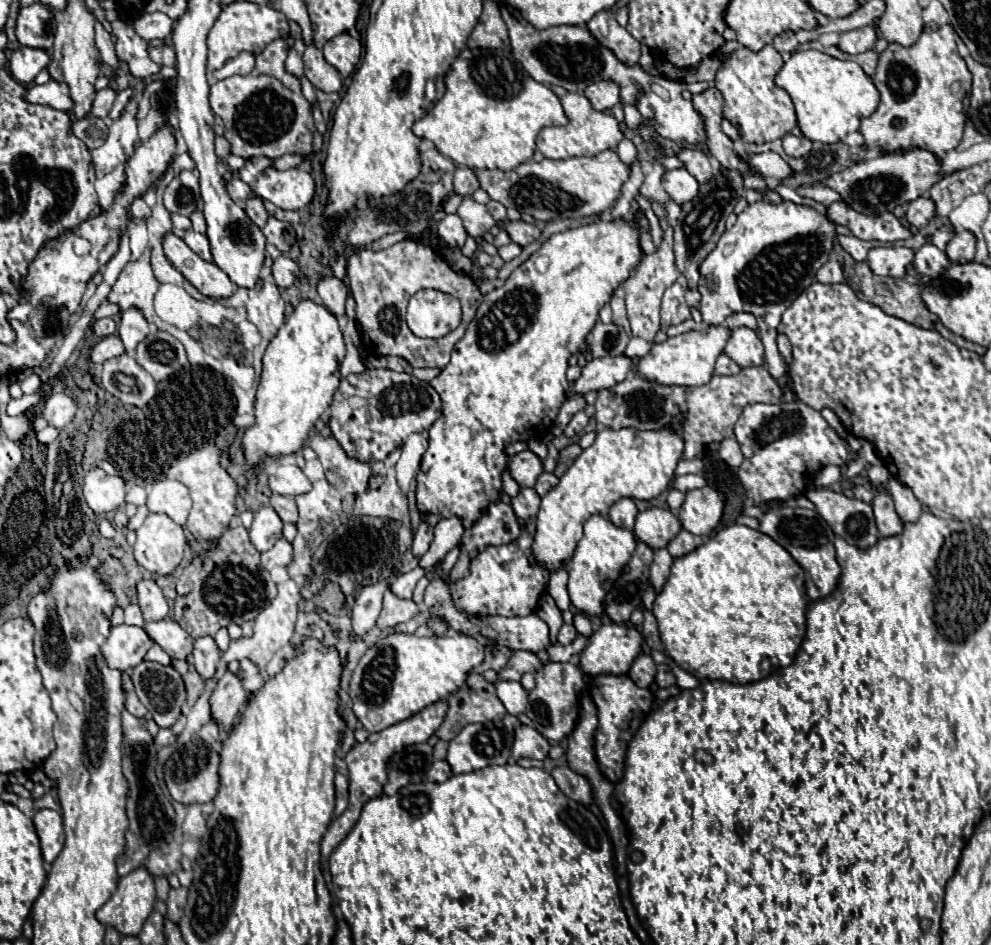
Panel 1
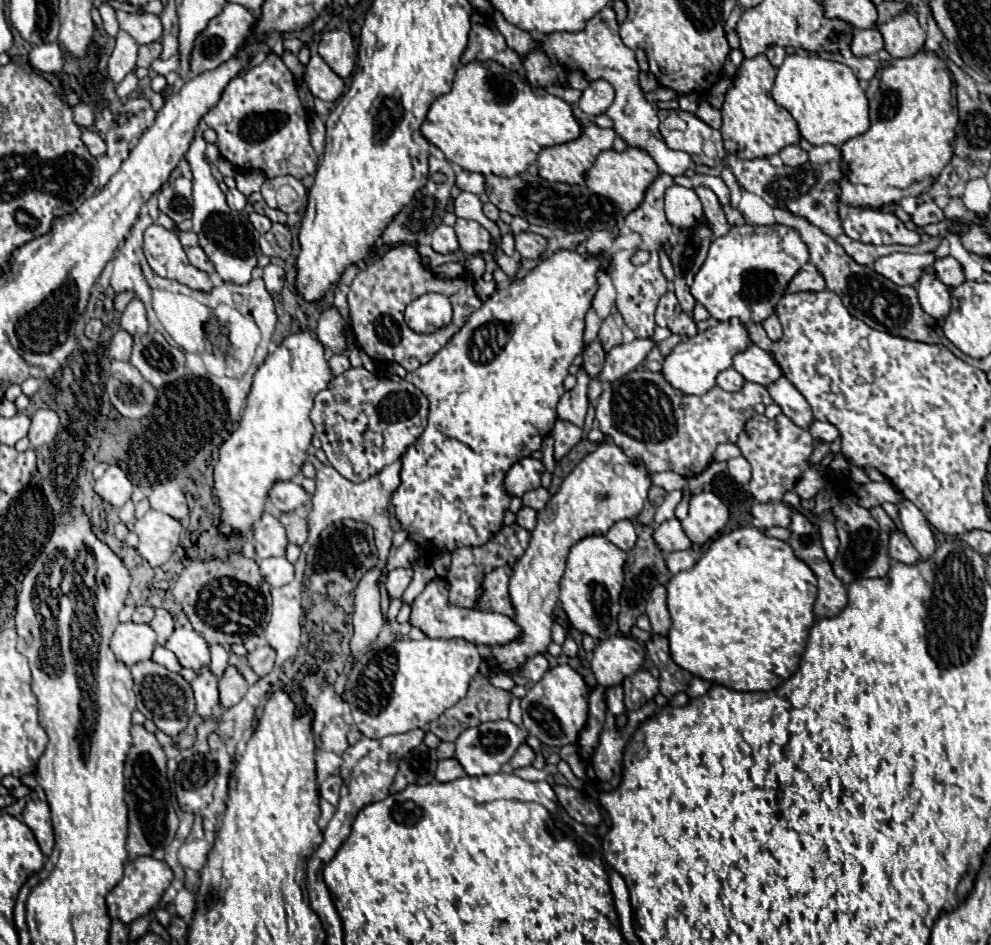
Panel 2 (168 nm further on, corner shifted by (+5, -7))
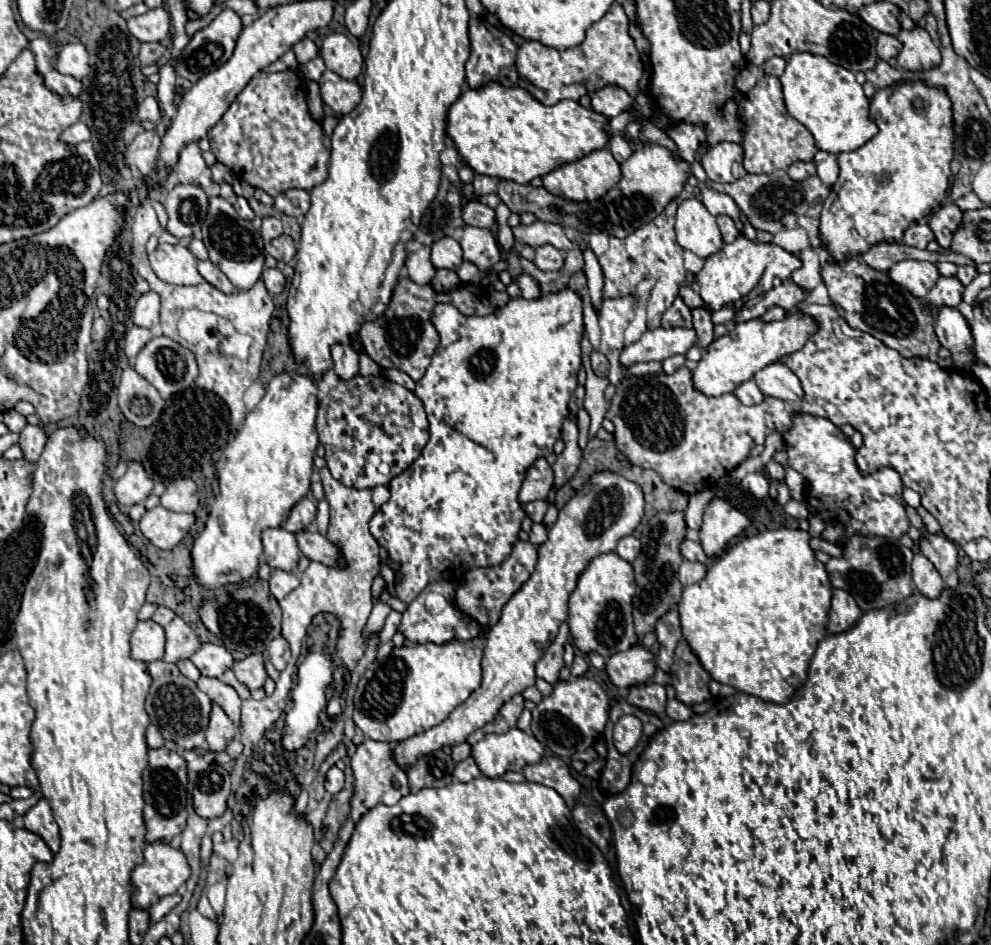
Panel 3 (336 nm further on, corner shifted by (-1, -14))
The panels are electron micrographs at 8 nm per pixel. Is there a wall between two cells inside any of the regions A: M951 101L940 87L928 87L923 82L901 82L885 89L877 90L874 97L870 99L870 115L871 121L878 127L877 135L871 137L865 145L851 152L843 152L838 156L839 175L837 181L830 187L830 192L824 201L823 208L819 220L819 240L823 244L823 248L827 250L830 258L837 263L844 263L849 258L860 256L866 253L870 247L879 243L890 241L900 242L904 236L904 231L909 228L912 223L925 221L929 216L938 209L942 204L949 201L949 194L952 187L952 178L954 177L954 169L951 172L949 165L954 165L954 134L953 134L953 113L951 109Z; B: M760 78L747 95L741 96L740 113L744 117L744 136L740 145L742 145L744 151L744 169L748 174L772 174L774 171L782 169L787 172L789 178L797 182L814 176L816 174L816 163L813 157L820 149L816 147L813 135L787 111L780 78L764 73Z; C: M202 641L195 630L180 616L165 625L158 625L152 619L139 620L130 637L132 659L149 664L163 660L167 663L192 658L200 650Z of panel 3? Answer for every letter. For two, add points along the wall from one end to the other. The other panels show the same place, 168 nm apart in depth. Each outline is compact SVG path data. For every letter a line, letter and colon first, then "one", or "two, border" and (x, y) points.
A: one
B: two, border (813, 162), (797, 160), (786, 171)
C: two, border (164, 628), (165, 644), (162, 659)

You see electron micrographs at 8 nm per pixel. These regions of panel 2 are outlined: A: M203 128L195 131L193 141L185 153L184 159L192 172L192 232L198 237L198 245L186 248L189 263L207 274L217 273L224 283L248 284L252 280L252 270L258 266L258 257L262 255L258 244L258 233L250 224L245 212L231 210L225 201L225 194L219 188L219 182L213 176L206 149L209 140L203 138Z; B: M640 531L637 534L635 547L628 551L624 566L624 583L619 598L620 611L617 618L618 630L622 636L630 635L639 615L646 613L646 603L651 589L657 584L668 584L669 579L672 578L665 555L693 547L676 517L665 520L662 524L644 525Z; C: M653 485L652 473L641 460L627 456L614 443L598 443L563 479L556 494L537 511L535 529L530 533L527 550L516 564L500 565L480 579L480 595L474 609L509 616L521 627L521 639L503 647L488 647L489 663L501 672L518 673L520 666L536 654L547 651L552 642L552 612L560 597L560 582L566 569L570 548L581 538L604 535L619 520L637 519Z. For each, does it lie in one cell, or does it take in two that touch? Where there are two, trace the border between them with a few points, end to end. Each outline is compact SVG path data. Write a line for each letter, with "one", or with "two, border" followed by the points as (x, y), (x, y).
A: two, border (198, 244), (208, 258), (216, 271)
B: two, border (653, 525), (652, 540), (664, 555)
C: two, border (513, 566), (508, 587), (510, 602), (514, 608), (514, 618)

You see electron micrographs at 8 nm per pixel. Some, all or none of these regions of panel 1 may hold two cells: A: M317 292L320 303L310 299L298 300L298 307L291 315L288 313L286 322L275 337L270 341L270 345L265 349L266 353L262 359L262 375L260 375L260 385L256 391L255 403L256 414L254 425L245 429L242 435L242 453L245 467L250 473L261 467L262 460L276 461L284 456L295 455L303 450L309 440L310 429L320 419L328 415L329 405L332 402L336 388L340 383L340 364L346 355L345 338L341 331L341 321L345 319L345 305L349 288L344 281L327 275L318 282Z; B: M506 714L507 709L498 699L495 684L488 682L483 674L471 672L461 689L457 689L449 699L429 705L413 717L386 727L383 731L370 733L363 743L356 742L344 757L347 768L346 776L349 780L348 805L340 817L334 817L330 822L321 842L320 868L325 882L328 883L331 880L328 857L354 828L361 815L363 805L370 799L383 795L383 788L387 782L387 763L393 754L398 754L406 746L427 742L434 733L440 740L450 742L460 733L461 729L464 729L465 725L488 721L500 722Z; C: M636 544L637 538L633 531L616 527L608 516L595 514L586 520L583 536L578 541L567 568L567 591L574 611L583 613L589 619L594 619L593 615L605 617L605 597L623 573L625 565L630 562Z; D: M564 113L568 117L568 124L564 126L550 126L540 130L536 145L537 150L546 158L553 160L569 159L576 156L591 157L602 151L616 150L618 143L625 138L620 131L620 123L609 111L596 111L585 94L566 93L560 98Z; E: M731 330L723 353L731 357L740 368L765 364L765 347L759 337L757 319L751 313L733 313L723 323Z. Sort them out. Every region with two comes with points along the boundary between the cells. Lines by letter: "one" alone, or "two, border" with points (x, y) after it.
A: two, border (320, 303), (330, 311), (340, 321)
B: two, border (447, 700), (445, 714), (435, 732)
C: one
D: one
E: two, border (731, 330), (740, 326), (747, 326), (757, 333)

